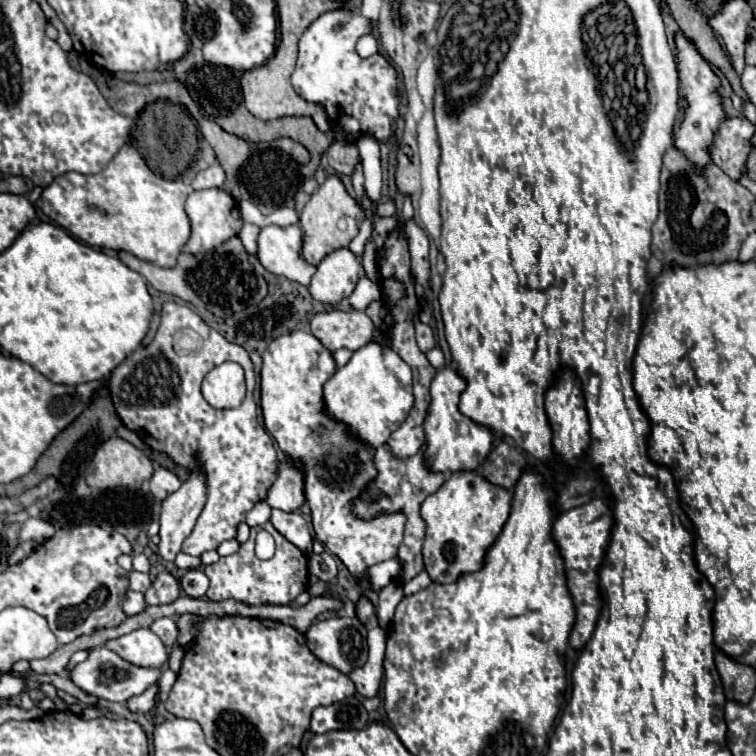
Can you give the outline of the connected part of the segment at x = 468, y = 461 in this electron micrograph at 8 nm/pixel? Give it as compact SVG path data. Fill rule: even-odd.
M453 367L441 369L431 383L431 407L429 407L429 415L425 419L425 437L427 437L425 439L427 441L427 451L425 453L429 457L427 459L429 469L433 469L433 471L455 473L459 469L477 469L485 461L487 451L493 445L491 429L471 421L457 407L459 405L459 395L465 391L465 385L467 385L467 381ZM463 423L465 423L465 435L459 433L459 427Z

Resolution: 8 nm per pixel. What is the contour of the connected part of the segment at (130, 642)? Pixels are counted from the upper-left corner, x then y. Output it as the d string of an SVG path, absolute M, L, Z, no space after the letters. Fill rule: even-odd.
M135 629L123 637L105 643L125 661L139 667L161 667L167 663L167 649L151 629Z

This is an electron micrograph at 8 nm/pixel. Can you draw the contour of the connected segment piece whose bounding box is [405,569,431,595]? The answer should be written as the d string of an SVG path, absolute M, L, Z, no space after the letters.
M423 569L419 575L415 575L411 581L407 581L405 583L405 595L411 595L411 593L417 593L417 591L421 591L421 589L425 589L425 587L429 587L431 585L431 579L429 579L429 575L427 575L427 571Z

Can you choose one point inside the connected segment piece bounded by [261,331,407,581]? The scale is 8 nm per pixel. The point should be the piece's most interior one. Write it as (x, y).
(295, 366)

